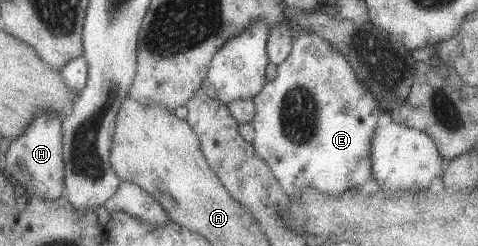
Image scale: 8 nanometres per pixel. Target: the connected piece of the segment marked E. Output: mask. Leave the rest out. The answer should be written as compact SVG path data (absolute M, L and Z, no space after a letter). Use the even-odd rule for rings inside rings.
M297 29L289 56L276 67L273 81L267 81L252 99L255 116L250 124L255 136L251 145L255 155L269 167L285 195L297 200L303 187L311 187L334 197L342 190L360 187L374 178L369 157L371 135L377 127L377 117L385 110L379 107L373 93L369 93L369 89L355 77L345 57L317 33Z

